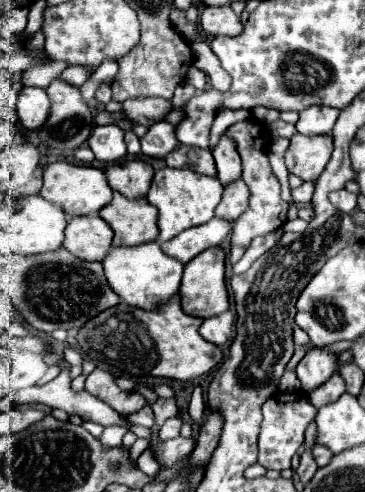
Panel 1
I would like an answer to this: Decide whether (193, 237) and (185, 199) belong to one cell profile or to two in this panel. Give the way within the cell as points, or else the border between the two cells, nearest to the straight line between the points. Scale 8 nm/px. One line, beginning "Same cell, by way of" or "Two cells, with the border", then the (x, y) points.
Two cells, with the border (161, 243), (171, 240), (174, 236), (188, 228), (201, 226), (209, 222), (215, 215)

